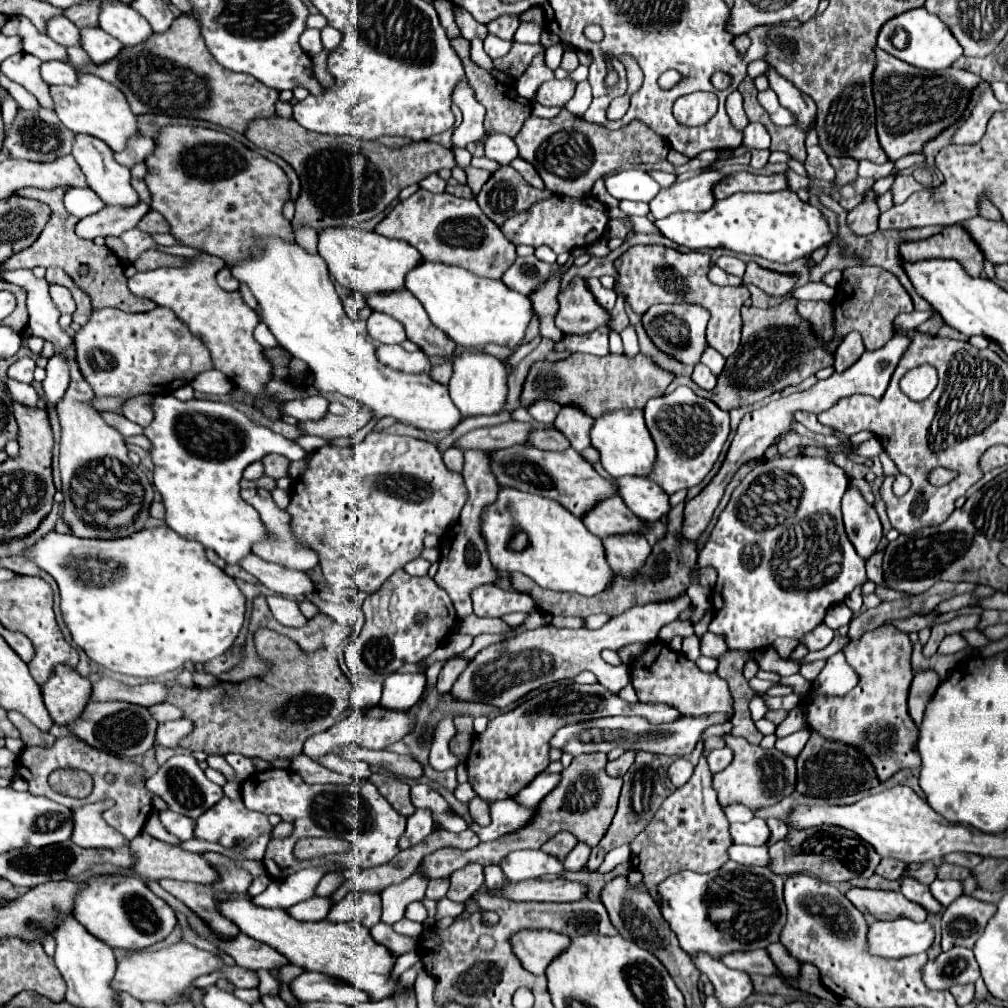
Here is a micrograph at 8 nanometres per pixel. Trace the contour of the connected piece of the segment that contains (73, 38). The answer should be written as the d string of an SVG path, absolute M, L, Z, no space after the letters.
M66 16L48 20L48 36L62 46L80 46L80 30Z

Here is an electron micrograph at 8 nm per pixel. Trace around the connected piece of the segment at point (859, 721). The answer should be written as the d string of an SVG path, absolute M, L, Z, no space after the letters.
M884 624L872 632L866 632L858 640L850 640L842 652L860 680L846 696L824 696L814 690L804 694L810 732L820 734L824 740L836 740L858 748L858 752L874 766L880 782L886 782L904 768L920 768L922 760L914 750L918 728L910 718L906 704L908 688L914 676L910 666L912 642L908 634L892 624Z

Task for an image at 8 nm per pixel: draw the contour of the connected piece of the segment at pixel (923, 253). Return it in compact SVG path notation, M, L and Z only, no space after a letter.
M946 226L940 234L922 240L908 242L900 246L902 258L908 262L932 260L932 258L952 258L960 260L960 266L972 276L978 278L982 274L982 252L972 244L970 236L964 234L960 226Z

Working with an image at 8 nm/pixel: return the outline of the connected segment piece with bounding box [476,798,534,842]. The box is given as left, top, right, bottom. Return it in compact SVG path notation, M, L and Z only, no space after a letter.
M512 798L492 802L490 804L490 818L492 818L492 822L490 822L490 826L478 828L476 834L480 836L482 842L496 840L502 834L508 834L508 832L514 832L514 830L522 828L532 818L532 814L534 814L534 810L518 806Z

